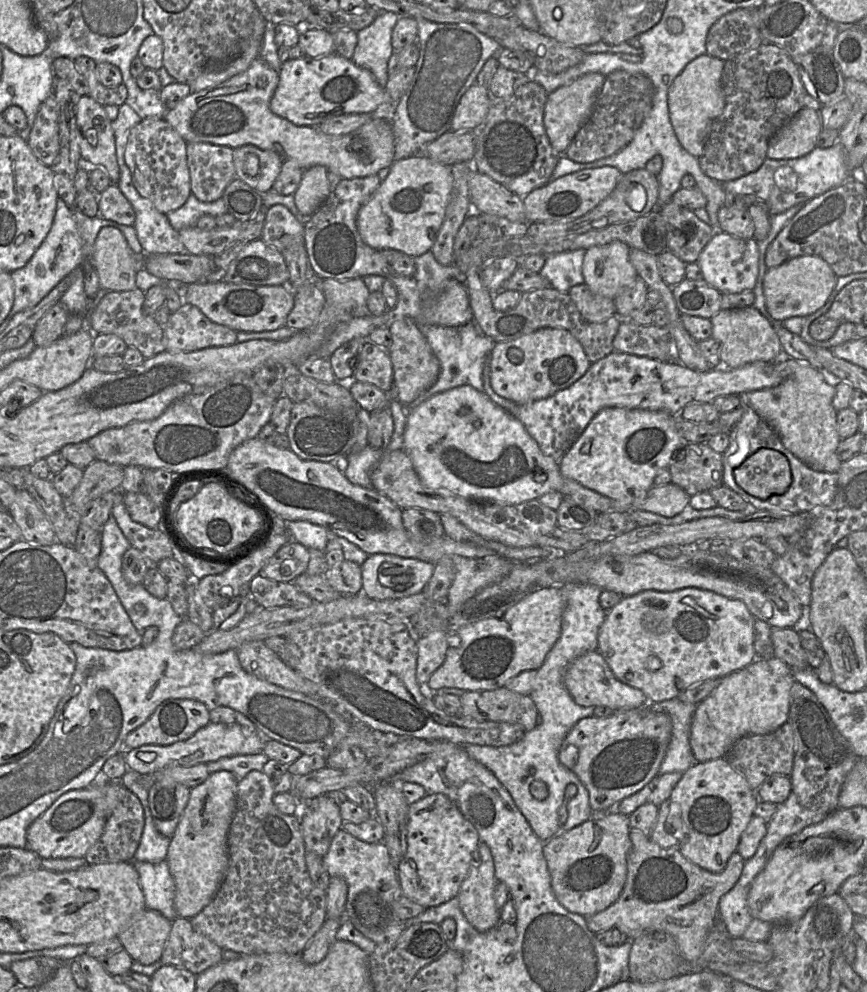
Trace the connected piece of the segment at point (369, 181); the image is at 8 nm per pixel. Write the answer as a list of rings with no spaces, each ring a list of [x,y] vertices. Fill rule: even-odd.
[[[378,174],[353,179],[342,179],[326,201],[305,222],[304,245],[317,278],[349,280],[368,275],[383,276],[395,282],[404,279],[382,256],[382,250],[368,246],[357,228],[357,216],[362,206],[380,187]]]

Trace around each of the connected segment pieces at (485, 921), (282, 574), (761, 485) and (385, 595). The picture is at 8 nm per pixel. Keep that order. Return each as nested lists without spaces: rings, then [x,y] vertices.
[[[479,842],[472,867],[457,895],[464,916],[479,932],[486,932],[501,922],[494,898],[497,882],[490,848]]]
[[[291,540],[268,560],[259,574],[277,582],[293,582],[306,572],[309,560],[309,549]]]
[[[759,449],[749,455],[733,475],[738,486],[761,500],[784,494],[792,481],[787,458],[774,449]]]
[[[372,554],[361,565],[362,593],[375,600],[405,598],[422,592],[432,577],[433,570],[433,564],[419,559]]]

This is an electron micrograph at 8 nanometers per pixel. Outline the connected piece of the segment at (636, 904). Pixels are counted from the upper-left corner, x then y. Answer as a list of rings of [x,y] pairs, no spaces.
[[[630,828],[629,836],[632,842],[632,847],[627,856],[627,878],[626,878],[624,888],[618,900],[614,904],[612,904],[607,909],[595,915],[587,917],[586,921],[587,921],[588,928],[595,934],[610,930],[610,929],[618,929],[619,931],[621,931],[623,934],[627,936],[628,940],[633,940],[636,937],[646,932],[663,931],[663,932],[670,934],[675,939],[678,949],[679,949],[679,953],[684,962],[690,962],[692,965],[696,965],[696,966],[706,964],[702,962],[704,944],[705,944],[705,941],[706,941],[706,938],[709,932],[711,931],[711,929],[713,928],[713,926],[718,920],[718,905],[719,905],[720,898],[724,894],[726,894],[729,890],[731,890],[734,887],[734,885],[737,883],[737,881],[739,880],[742,874],[742,871],[743,871],[745,860],[742,858],[742,856],[737,851],[735,851],[729,858],[727,865],[722,872],[712,873],[708,870],[705,870],[699,867],[698,865],[694,864],[690,860],[688,860],[680,852],[679,847],[662,848],[658,844],[653,842],[651,838],[646,836],[641,830]]]

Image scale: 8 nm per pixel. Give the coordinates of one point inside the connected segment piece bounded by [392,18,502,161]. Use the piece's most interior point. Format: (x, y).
(451, 56)

